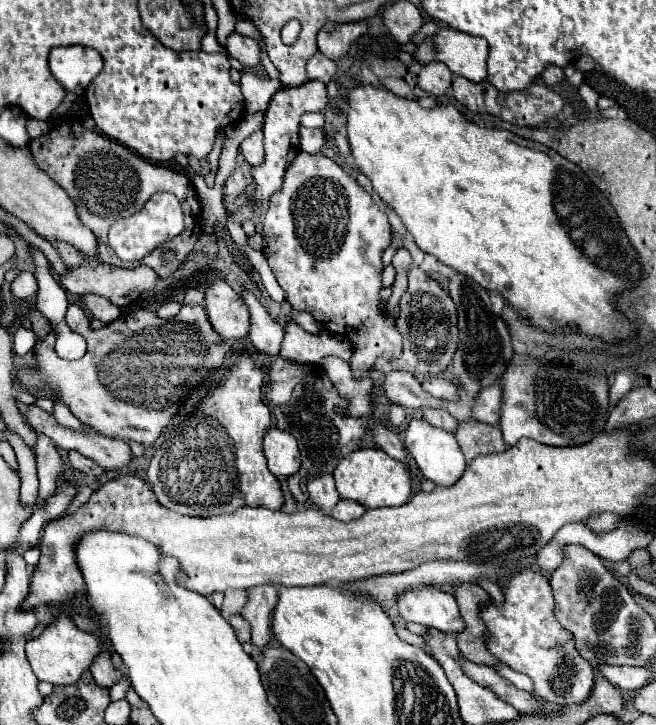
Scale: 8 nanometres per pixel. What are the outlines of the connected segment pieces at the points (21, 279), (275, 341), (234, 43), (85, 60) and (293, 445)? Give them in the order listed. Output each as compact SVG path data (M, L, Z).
M21 272L21 274L13 280L11 290L13 290L13 294L15 294L17 298L29 300L29 298L35 296L35 292L37 292L37 280L35 280L35 276L33 276L31 272Z
M249 290L239 292L241 300L247 304L249 314L251 314L251 328L249 328L249 338L253 346L259 352L267 354L279 354L281 340L283 340L283 326L277 324L269 312L263 308L263 304L257 300L257 296Z
M231 32L225 40L225 48L227 52L237 58L243 66L249 66L249 68L255 68L261 64L259 60L259 46L253 38L247 38L247 36L241 36L239 32Z
M85 46L53 48L49 54L49 68L63 90L83 96L89 82L101 72L103 60L97 50Z
M271 428L265 434L263 450L267 456L269 472L277 478L293 476L301 466L301 454L299 454L297 440L289 432Z

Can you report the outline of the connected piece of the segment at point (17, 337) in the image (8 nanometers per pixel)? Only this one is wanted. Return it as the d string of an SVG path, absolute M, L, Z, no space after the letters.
M19 326L15 332L13 332L13 350L17 354L27 354L33 344L35 344L35 332L31 328L25 328L25 326Z

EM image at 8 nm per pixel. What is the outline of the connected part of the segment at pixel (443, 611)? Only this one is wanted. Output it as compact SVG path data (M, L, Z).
M411 588L395 598L399 614L405 622L419 622L441 632L463 630L463 620L453 594L439 588Z

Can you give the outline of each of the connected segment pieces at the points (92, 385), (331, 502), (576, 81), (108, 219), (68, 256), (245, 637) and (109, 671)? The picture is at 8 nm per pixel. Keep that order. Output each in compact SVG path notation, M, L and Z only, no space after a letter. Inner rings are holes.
M69 304L65 320L73 332L81 334L87 340L87 354L75 362L59 358L55 354L55 330L51 330L47 336L37 340L33 348L33 366L21 366L17 370L17 380L31 392L45 392L55 396L83 424L95 428L99 434L121 436L125 440L135 440L145 446L153 444L159 438L171 416L177 412L179 402L187 394L187 388L201 384L207 370L223 366L225 354L231 350L231 346L223 342L223 338L209 324L203 306L195 304L183 306L181 312L171 320L159 318L157 314L147 310L135 310L103 326L101 330L93 330L89 326L89 318L79 304Z
M331 474L327 476L319 476L319 478L311 478L307 482L307 492L311 496L311 500L321 506L321 510L325 514L329 514L331 506L335 506L335 502L339 500L339 492L335 488L335 480Z
M567 64L567 68L563 68L563 74L565 74L565 80L573 86L573 88L579 88L583 84L583 74L579 70L575 70L571 64Z
M79 120L57 124L51 132L31 140L29 150L33 154L35 164L47 176L51 176L51 180L55 180L65 192L69 192L71 200L75 202L79 220L97 238L99 262L113 264L113 266L125 266L125 262L119 260L115 252L111 252L111 246L107 244L107 230L119 218L133 216L137 210L141 210L143 202L147 202L147 198L151 198L159 190L167 190L179 198L183 206L183 214L185 214L185 232L183 236L177 236L177 240L173 240L173 250L177 252L177 258L171 266L165 266L161 262L161 252L155 252L155 256L151 254L149 262L145 258L141 260L141 264L149 264L161 278L169 278L175 272L177 264L195 248L195 242L201 236L201 206L199 206L193 184L183 172L175 172L171 168L153 164L141 158L139 154L135 154L133 150L129 150L127 146L107 138L105 134L85 128L83 122Z
M55 240L51 242L53 248L59 252L61 260L65 266L73 266L73 268L79 268L83 262L85 262L85 256L81 252L77 252L73 246L69 246L67 242L61 242L61 240Z
M233 616L233 618L229 618L229 624L233 626L235 636L237 636L237 640L239 640L241 644L245 644L245 642L249 642L249 640L251 640L251 630L249 630L249 624L247 624L241 616Z
M105 650L99 654L99 658L93 660L89 672L91 672L93 678L95 678L95 684L105 686L105 688L109 688L109 686L113 686L113 684L117 684L117 682L121 680L121 674L113 668L111 656L109 656L109 652L105 652Z

